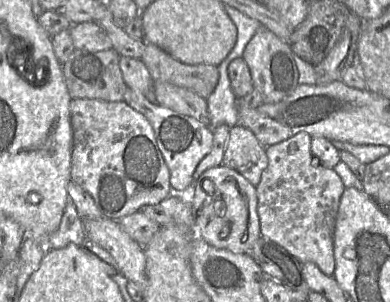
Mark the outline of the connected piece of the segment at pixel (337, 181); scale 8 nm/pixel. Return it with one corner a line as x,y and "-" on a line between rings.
299,132
285,141
265,147
268,166
262,173
260,183
256,186
260,231
262,236
285,248
301,263
312,262
324,274
333,276
335,271
334,230
345,186
334,169
318,164
311,152
311,140
311,135

